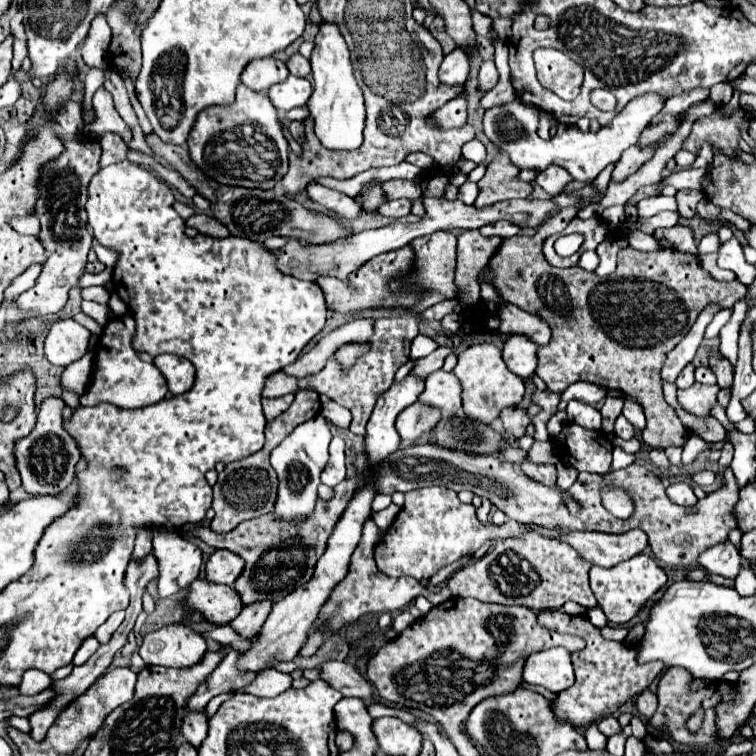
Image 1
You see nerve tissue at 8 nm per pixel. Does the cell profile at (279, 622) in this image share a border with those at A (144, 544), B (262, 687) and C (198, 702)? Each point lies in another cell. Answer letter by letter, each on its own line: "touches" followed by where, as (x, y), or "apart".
A: apart
B: touches (265, 669)
C: touches (236, 667)

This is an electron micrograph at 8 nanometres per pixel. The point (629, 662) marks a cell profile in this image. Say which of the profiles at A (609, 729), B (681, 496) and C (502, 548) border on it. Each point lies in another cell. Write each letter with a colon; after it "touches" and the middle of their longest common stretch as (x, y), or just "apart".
A: touches (604, 717)
B: apart
C: touches (549, 609)

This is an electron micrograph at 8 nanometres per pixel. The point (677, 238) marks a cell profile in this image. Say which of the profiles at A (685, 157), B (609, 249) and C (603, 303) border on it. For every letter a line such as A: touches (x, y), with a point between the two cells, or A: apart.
A: apart
B: apart
C: touches (684, 252)

